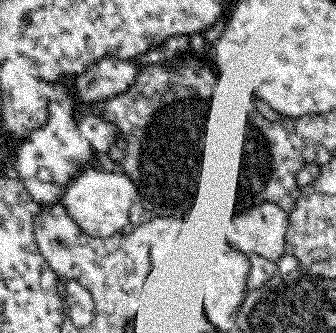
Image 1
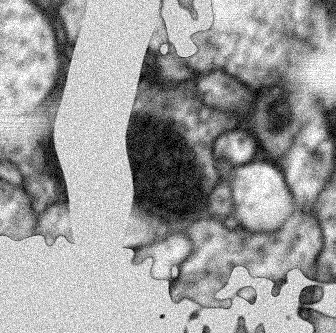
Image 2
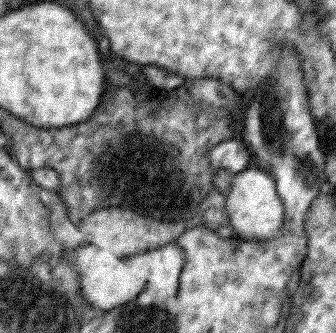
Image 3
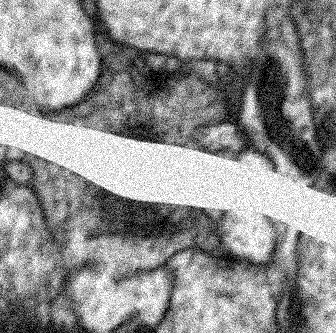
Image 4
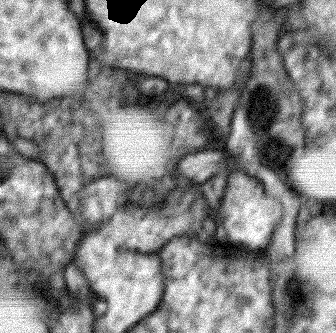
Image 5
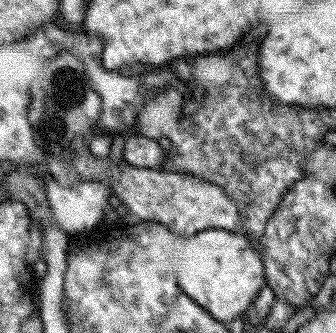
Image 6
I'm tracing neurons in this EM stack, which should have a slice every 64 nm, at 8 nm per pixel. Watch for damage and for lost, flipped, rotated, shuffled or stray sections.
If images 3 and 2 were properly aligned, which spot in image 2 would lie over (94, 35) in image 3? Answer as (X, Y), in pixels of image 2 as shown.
(53, 26)

